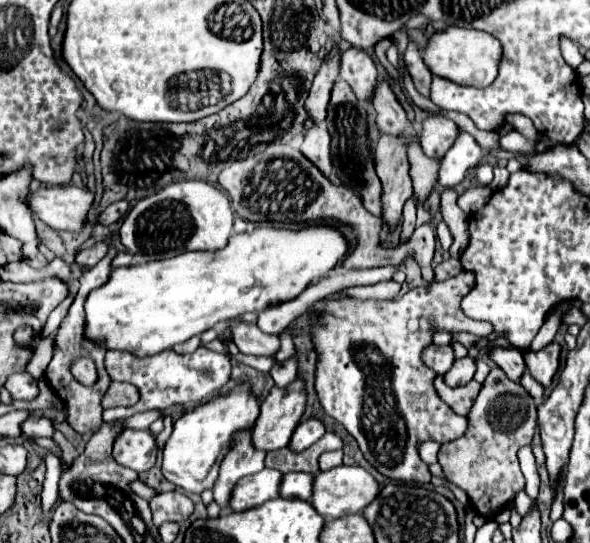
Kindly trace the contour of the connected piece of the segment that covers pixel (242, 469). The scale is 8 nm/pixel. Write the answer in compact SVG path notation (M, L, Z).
M251 430L237 432L233 438L233 448L225 456L221 464L219 480L215 482L215 488L213 488L215 502L221 506L223 512L231 510L229 500L239 478L259 472L263 468L263 460L265 460L265 452L251 448Z

